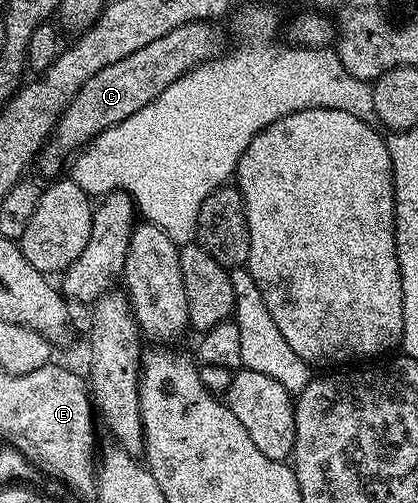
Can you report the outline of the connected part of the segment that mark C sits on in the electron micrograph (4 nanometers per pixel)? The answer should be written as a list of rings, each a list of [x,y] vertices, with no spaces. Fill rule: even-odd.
[[[187,22],[182,28],[174,28],[166,32],[166,36],[158,40],[150,40],[146,48],[138,48],[138,52],[130,52],[130,56],[122,56],[118,64],[110,64],[102,68],[74,96],[74,100],[64,109],[64,115],[56,121],[56,129],[41,147],[38,155],[38,166],[45,174],[45,179],[52,180],[61,173],[60,169],[69,165],[70,159],[84,149],[92,139],[97,138],[106,128],[126,120],[126,116],[134,116],[138,108],[146,108],[174,80],[186,76],[201,62],[210,62],[225,53],[224,34],[219,25],[207,22]]]

